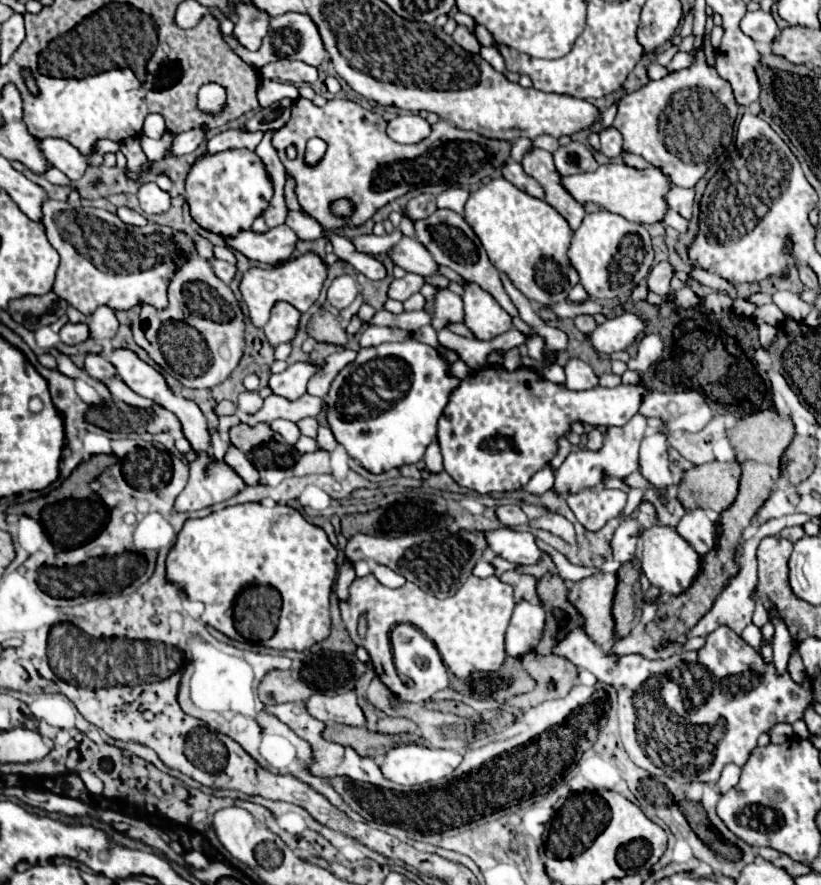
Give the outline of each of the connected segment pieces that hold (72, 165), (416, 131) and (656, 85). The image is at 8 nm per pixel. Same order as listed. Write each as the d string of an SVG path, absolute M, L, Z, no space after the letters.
M46 138L41 140L41 150L45 152L47 160L71 181L79 180L88 168L85 156L66 140Z
M399 114L397 118L387 122L387 136L401 144L415 144L427 138L431 126L419 114Z
M697 54L697 62L685 70L669 72L657 82L649 82L641 90L625 96L617 104L615 128L623 134L623 150L643 156L651 166L661 168L671 184L693 188L723 150L733 140L733 122L737 102L733 90L715 68L705 64L705 56Z

